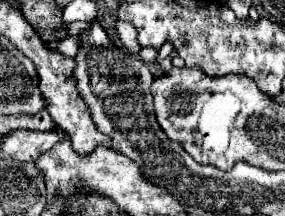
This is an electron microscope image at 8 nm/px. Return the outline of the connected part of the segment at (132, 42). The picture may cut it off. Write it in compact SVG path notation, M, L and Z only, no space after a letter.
M118 22L118 24L116 24L116 30L118 30L120 42L124 44L124 48L126 48L128 52L132 52L132 54L138 54L140 44L136 28L134 28L130 22Z

